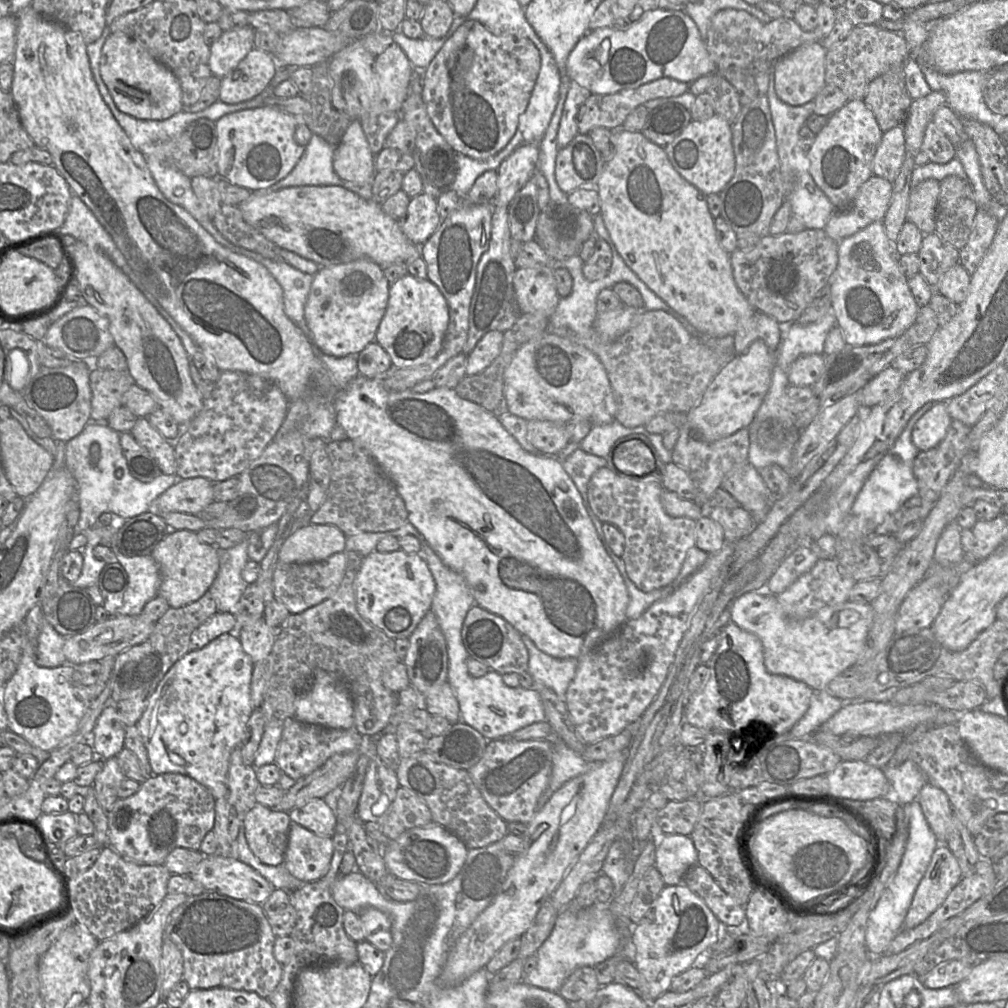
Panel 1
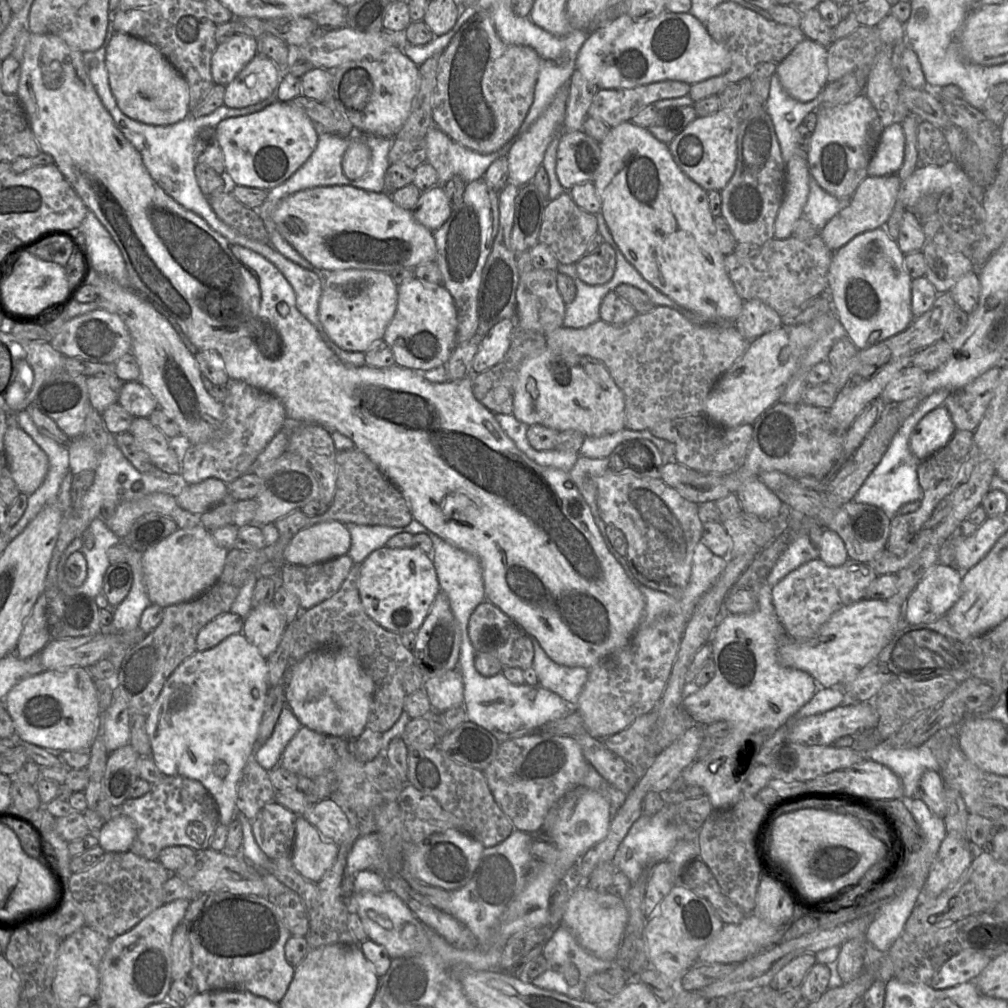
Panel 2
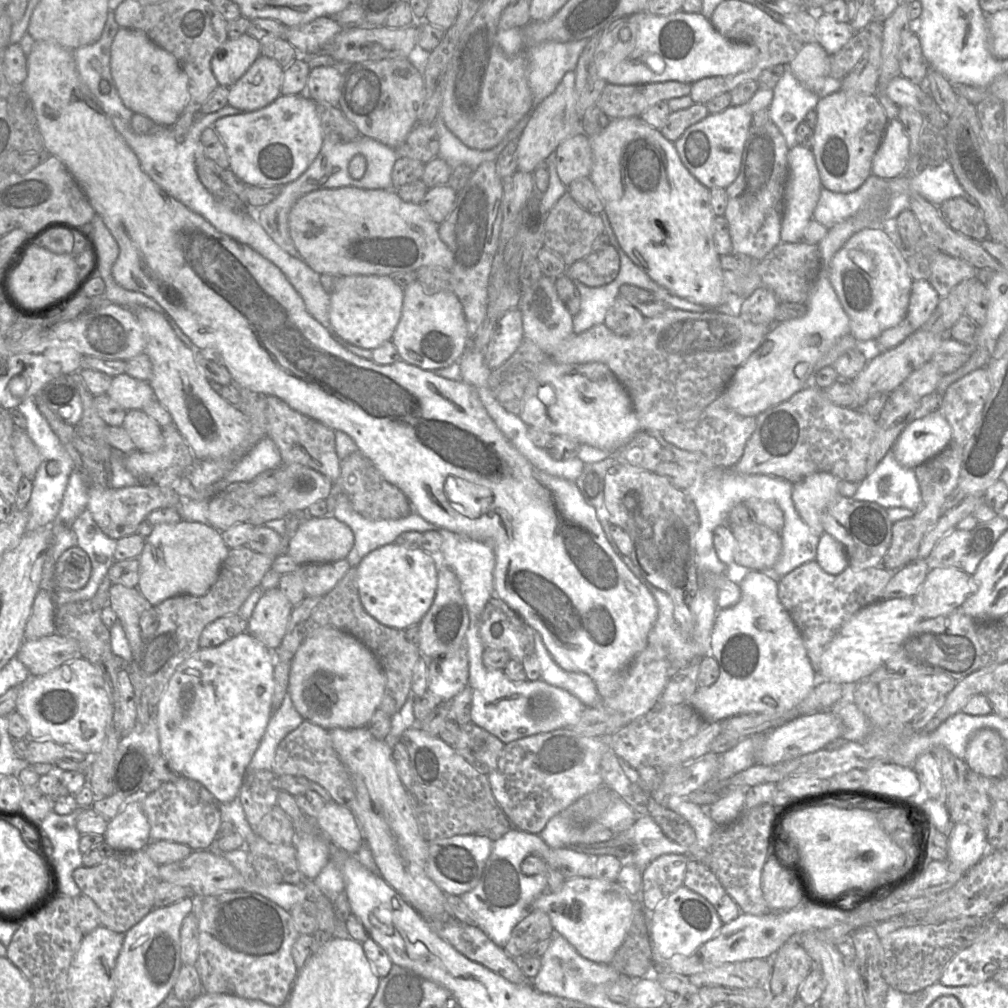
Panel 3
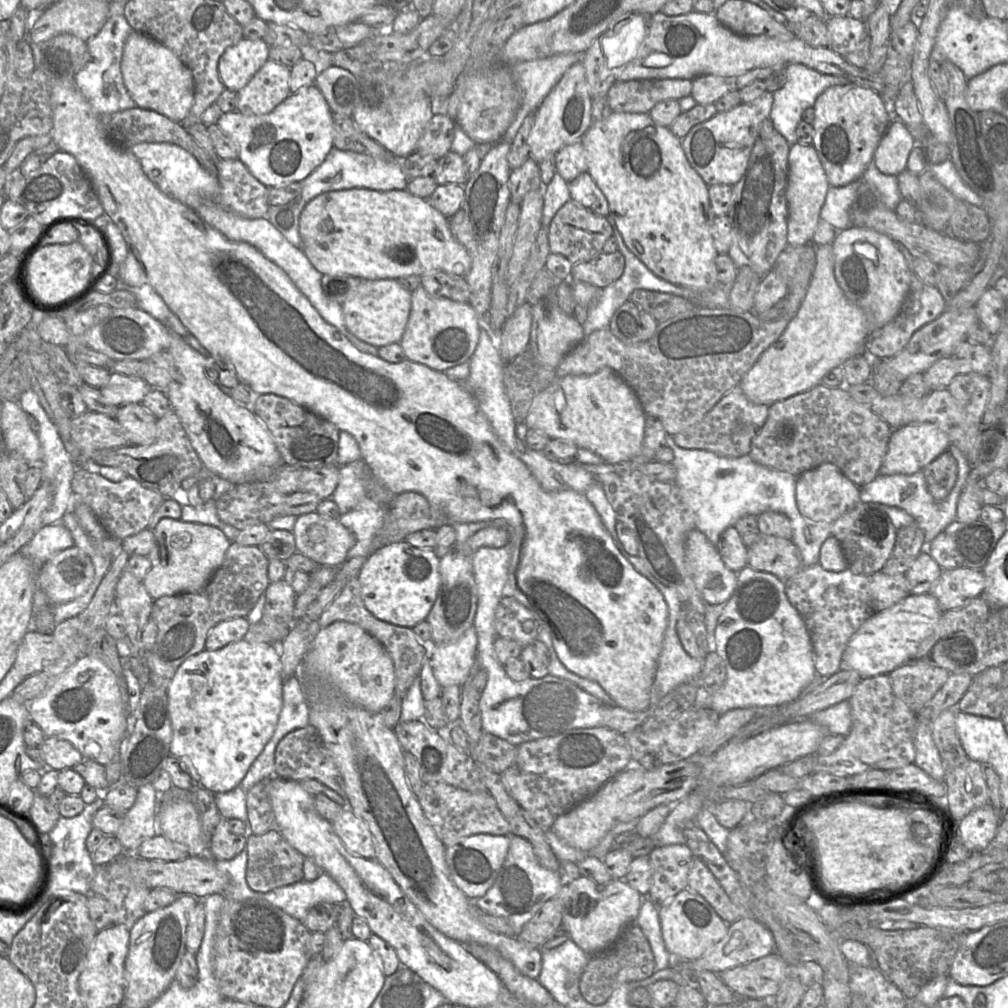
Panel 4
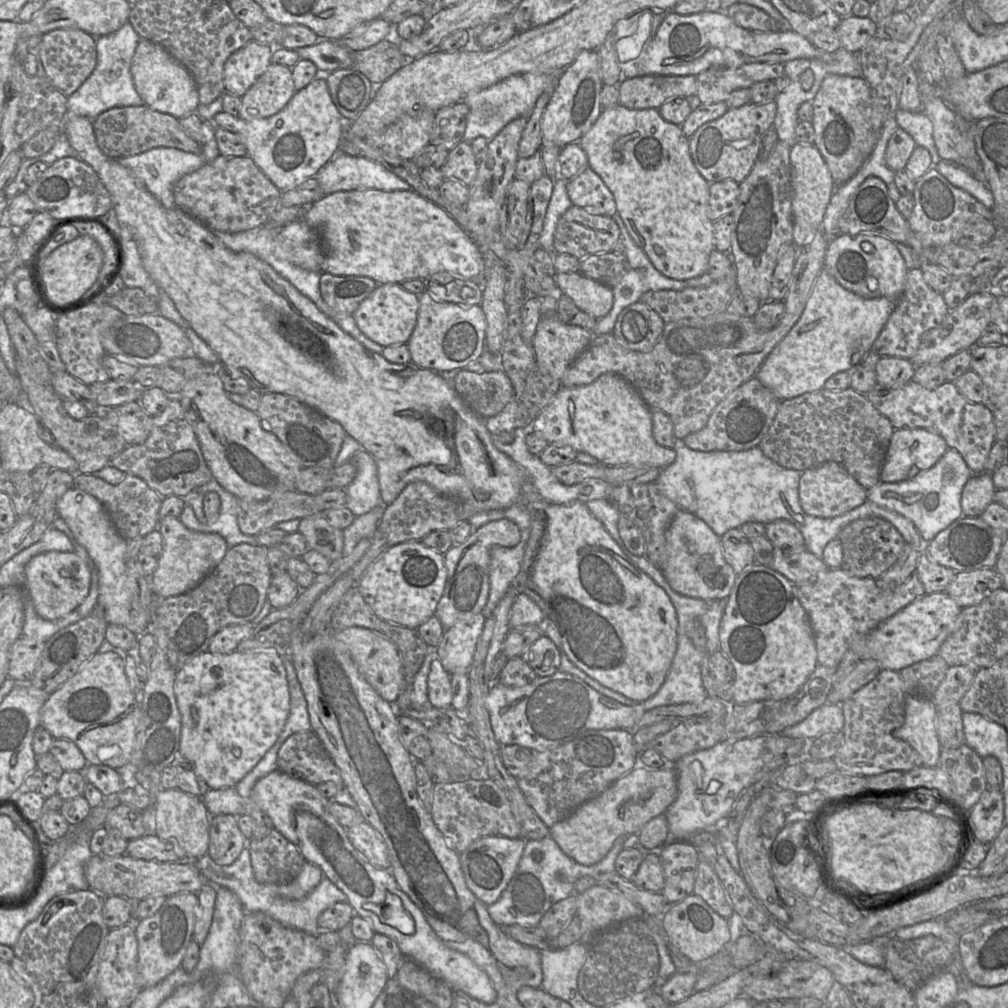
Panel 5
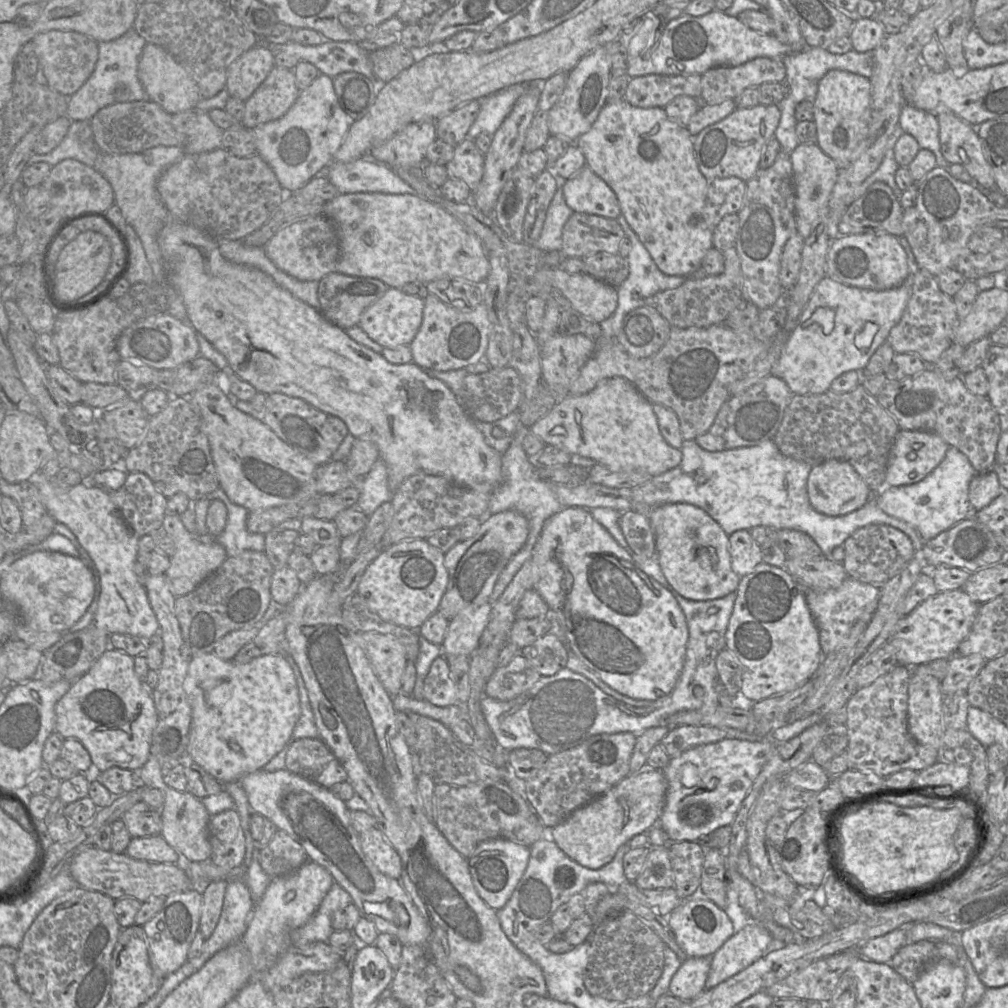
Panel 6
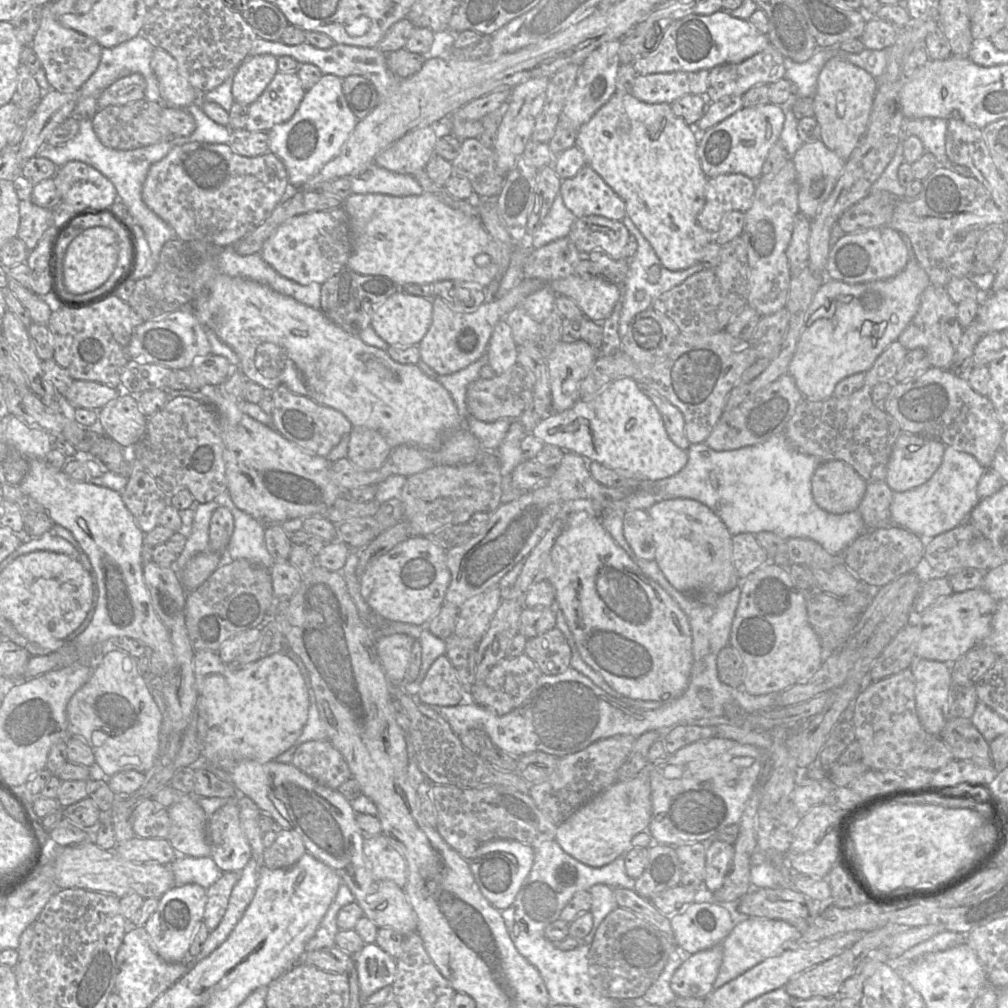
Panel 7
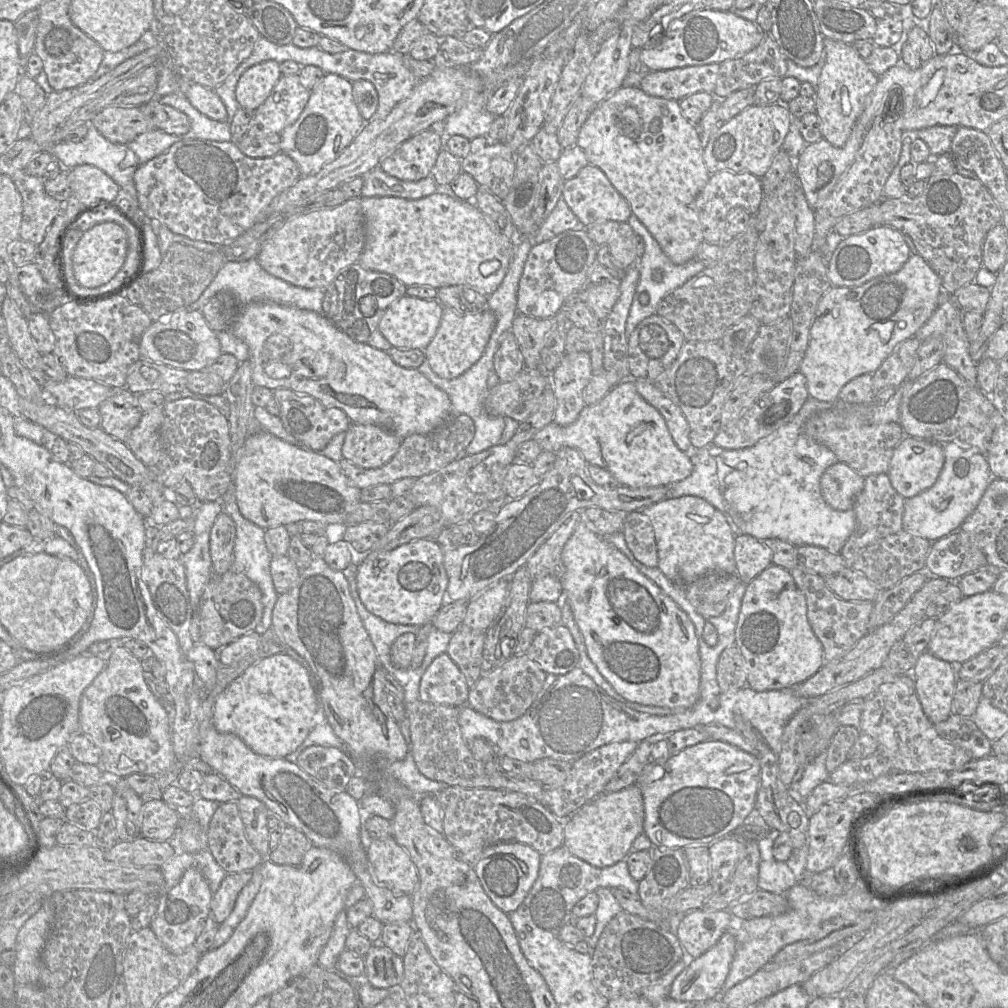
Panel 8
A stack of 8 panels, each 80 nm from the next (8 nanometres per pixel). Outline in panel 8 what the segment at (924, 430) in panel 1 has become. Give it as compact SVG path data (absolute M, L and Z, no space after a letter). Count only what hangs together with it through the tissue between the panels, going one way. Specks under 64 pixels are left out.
M905 435L894 449L887 474L895 491L907 499L930 488L943 465L941 443Z

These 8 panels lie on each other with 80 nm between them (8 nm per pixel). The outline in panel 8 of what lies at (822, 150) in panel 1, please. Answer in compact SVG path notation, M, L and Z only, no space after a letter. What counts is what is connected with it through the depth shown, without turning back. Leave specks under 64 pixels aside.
M825 38L825 64L814 99L815 112L821 121L822 137L831 145L845 145L878 80L879 76L869 68L852 45Z

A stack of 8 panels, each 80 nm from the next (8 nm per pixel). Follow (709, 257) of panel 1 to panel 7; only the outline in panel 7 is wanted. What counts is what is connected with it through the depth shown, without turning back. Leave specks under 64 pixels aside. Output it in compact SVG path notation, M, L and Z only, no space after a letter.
M615 93L580 127L575 145L583 152L587 166L597 172L624 201L626 215L650 243L663 267L681 271L700 262L702 250L714 236L699 222L708 178L697 156L698 135L684 120L674 115L670 104L647 104L631 93Z

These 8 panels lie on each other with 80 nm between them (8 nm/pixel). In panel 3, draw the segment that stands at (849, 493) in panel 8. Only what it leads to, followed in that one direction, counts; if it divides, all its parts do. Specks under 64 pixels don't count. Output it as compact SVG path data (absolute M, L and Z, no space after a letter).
M816 472L793 484L792 499L795 509L817 535L824 532L820 517L822 511L839 494L840 481L829 472Z

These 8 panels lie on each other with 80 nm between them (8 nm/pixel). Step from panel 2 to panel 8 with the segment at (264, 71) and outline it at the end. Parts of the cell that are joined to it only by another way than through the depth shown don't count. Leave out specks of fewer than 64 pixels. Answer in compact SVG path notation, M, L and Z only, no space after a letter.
M282 74L268 98L255 110L246 136L281 134L299 118L309 100L310 92L299 74Z

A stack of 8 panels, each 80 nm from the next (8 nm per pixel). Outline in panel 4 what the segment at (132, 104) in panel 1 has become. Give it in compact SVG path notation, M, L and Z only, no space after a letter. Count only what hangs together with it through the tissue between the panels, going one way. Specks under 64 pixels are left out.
M132 31L124 45L121 72L127 91L137 107L153 110L179 123L190 113L194 102L192 71L162 43Z

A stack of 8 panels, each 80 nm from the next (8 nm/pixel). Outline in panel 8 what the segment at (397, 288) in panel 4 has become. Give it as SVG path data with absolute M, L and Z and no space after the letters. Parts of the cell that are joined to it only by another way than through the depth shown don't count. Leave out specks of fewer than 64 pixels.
M404 295L388 307L378 324L378 331L393 347L424 350L436 334L443 305L437 299L421 299Z

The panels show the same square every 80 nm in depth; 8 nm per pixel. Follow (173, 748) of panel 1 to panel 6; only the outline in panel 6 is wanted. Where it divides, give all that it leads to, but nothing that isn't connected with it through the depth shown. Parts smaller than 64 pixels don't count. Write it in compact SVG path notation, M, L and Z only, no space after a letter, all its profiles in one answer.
M214 653L201 654L191 658L183 688L192 709L186 758L221 784L239 782L244 775L263 769L285 747L301 714L294 672L277 654L262 655L244 664L222 660Z

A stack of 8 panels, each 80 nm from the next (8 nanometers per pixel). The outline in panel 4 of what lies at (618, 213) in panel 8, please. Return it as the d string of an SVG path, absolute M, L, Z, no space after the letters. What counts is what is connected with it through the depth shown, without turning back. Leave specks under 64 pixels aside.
M589 172L582 173L568 184L570 199L576 204L590 210L595 215L607 217L609 205Z

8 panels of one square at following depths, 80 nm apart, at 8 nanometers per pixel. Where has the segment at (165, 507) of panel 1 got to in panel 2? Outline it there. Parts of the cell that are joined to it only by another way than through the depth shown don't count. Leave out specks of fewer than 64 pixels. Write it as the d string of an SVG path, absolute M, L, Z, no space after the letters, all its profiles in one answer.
M209 478L197 484L188 484L176 496L176 501L181 508L202 515L227 496L227 484L220 479Z

